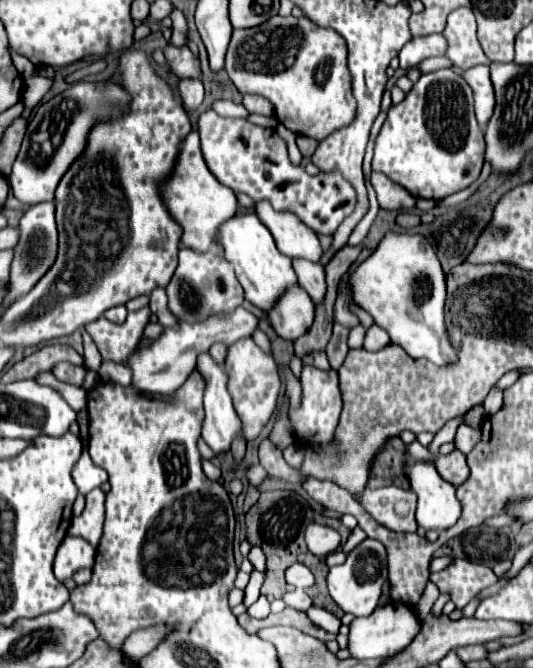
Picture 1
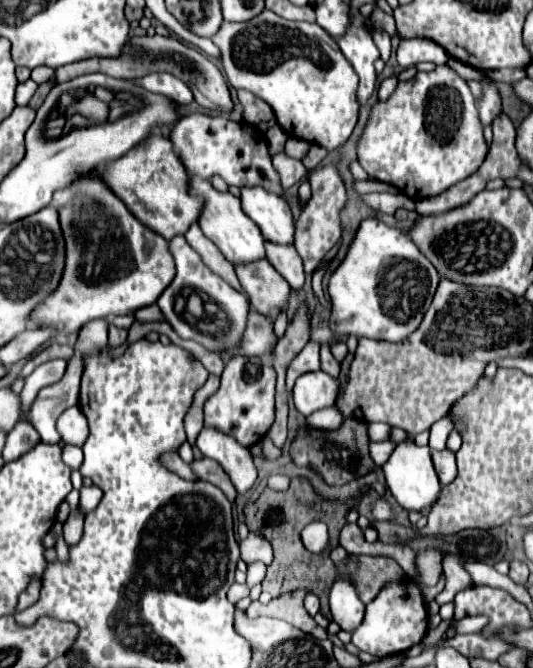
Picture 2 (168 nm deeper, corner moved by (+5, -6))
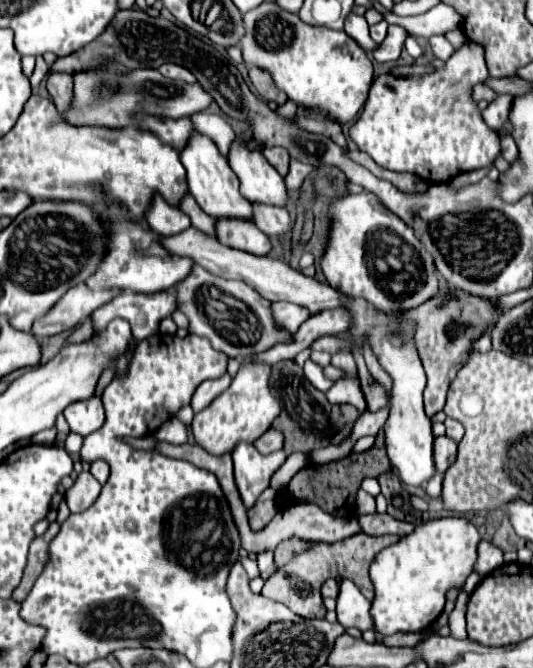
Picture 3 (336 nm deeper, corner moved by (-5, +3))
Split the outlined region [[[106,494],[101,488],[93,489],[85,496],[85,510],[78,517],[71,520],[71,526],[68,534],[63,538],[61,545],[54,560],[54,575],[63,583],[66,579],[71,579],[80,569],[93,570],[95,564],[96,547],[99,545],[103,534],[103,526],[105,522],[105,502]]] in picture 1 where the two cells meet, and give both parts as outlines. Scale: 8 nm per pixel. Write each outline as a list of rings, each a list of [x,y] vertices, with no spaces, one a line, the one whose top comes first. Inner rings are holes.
[[[101,488],[93,489],[85,496],[85,510],[78,517],[73,516],[71,526],[68,529],[70,536],[85,539],[93,548],[99,545],[105,522],[105,498],[106,494]]]
[[[67,534],[63,538],[54,560],[54,575],[63,583],[80,569],[93,570],[96,548],[85,539]]]

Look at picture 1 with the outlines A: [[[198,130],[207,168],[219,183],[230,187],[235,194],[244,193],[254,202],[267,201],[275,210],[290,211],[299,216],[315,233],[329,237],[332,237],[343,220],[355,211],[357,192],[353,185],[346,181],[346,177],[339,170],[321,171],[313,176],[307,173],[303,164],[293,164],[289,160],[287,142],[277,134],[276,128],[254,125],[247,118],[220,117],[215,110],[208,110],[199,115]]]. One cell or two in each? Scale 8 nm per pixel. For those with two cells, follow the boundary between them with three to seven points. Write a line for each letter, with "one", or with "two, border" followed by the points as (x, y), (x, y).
A: one

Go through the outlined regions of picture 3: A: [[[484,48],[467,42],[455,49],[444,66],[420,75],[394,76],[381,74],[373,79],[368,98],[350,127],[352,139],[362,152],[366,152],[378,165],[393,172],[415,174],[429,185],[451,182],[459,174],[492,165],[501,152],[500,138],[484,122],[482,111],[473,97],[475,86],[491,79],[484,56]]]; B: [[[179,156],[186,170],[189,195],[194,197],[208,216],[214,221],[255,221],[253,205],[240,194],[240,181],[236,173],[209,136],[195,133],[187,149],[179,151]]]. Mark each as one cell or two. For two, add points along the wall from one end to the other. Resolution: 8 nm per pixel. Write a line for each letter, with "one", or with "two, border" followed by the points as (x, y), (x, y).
A: one
B: one

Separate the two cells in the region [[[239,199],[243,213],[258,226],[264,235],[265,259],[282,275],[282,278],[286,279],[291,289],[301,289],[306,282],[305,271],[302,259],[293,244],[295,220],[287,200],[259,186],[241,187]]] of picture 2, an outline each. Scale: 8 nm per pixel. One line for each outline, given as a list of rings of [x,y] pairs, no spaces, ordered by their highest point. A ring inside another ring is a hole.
[[[241,187],[240,204],[243,213],[250,218],[273,243],[294,242],[295,220],[285,198],[267,192],[263,187]]]
[[[265,240],[265,259],[286,279],[291,289],[299,290],[305,284],[302,259],[293,243],[281,244]]]

